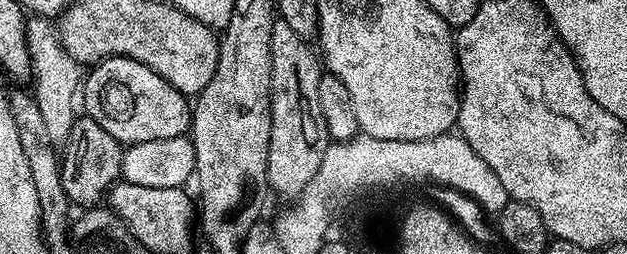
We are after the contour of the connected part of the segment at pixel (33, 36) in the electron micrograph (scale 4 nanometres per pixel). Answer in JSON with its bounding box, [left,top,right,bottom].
[26,17,83,145]

